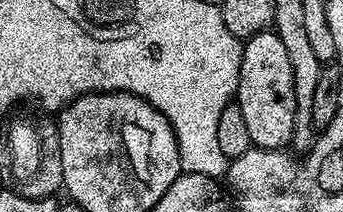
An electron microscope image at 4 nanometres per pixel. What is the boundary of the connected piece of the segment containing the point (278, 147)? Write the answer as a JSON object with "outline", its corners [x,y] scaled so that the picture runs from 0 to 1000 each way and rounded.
{"outline":[[[790,137],[767,142],[708,203],[700,373],[682,481],[706,509],[743,703],[816,717],[848,675],[863,561],[857,340],[845,340],[845,264],[834,222]]]}

